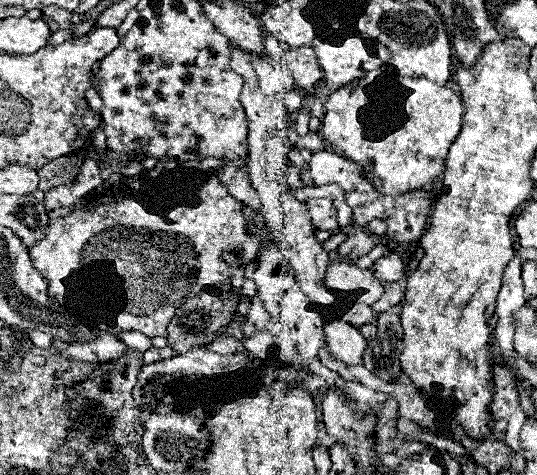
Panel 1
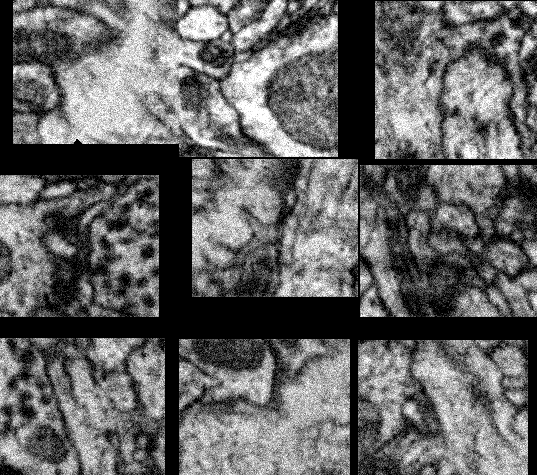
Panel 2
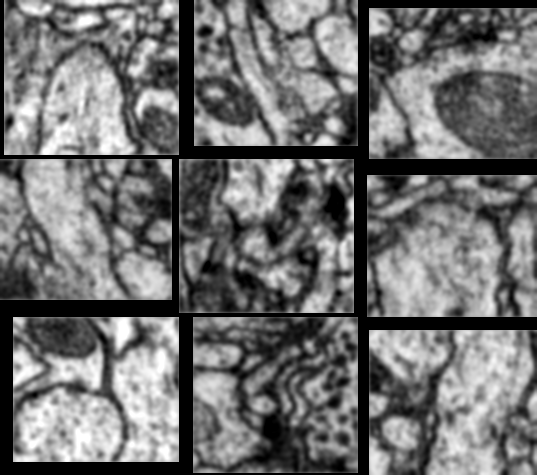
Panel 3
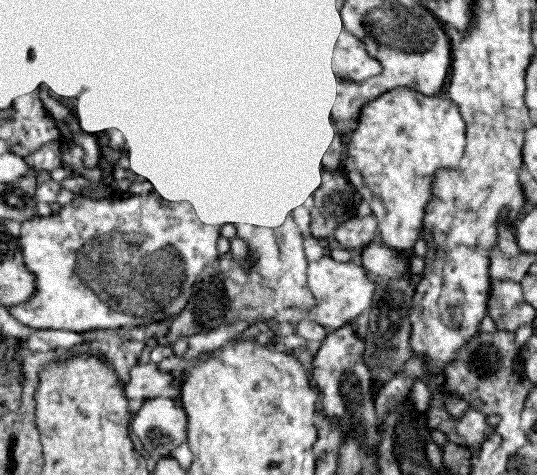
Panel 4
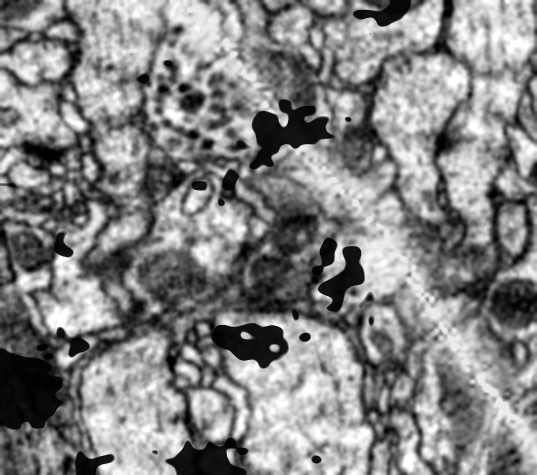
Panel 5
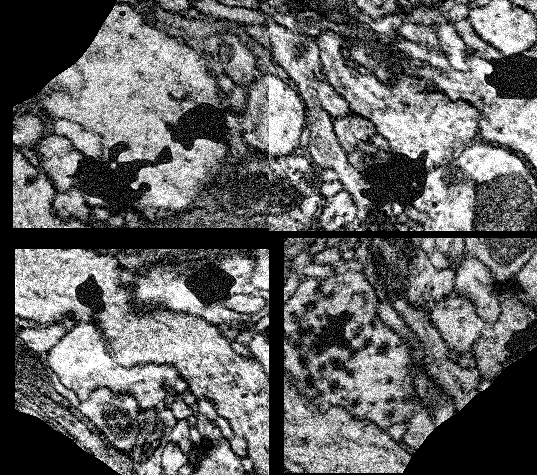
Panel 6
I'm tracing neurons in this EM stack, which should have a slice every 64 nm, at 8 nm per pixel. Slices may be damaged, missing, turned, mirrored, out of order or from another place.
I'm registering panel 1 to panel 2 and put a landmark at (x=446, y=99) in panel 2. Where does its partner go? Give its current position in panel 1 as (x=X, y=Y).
(x=56, y=427)

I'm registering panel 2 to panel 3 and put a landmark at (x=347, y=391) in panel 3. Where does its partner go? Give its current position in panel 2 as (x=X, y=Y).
(x=146, y=229)

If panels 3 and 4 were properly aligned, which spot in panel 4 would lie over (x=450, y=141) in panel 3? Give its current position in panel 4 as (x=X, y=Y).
(x=79, y=297)

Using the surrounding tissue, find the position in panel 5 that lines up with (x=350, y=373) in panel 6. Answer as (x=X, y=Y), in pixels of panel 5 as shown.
(x=195, y=62)

